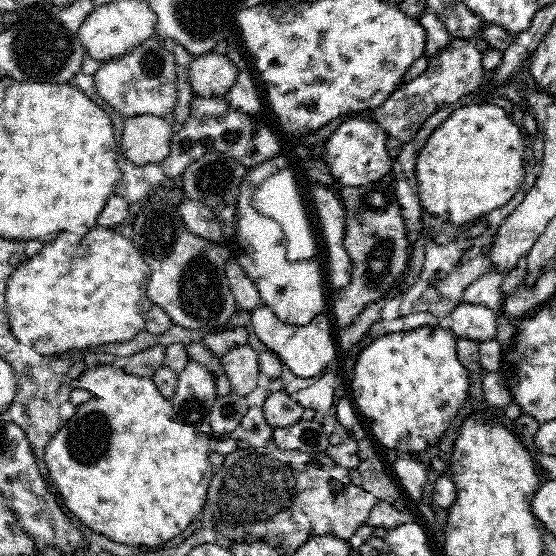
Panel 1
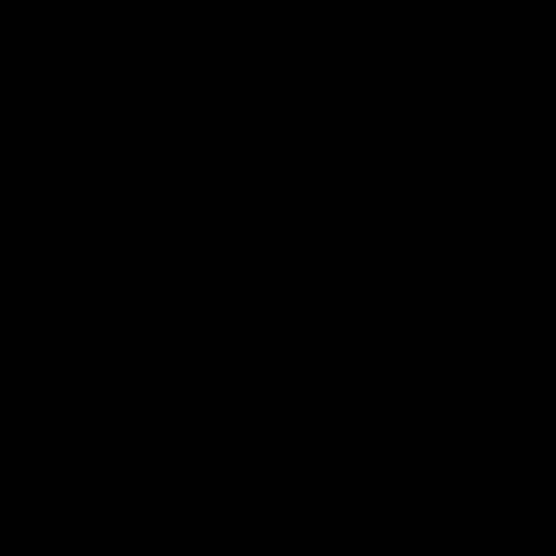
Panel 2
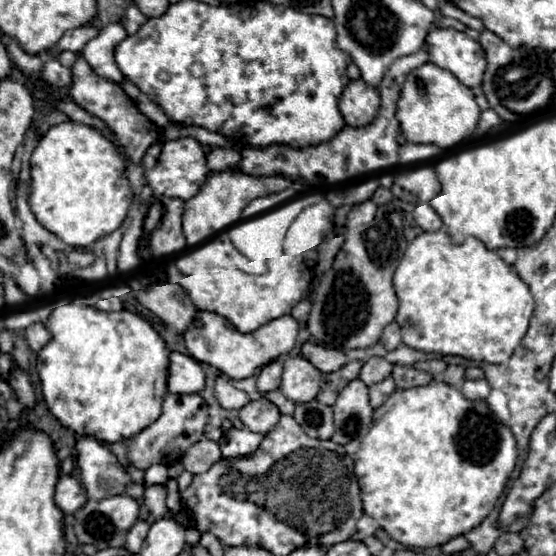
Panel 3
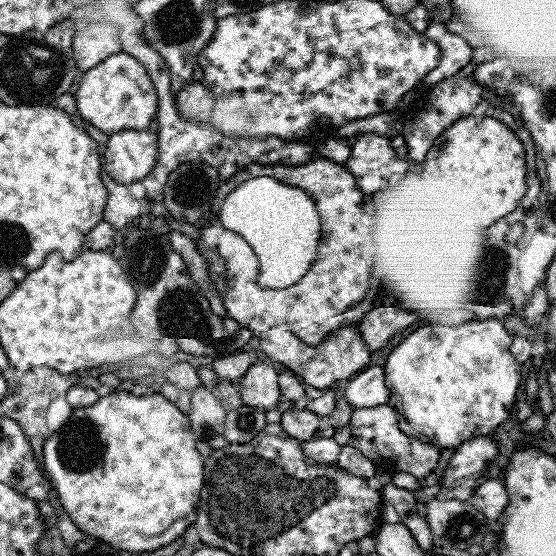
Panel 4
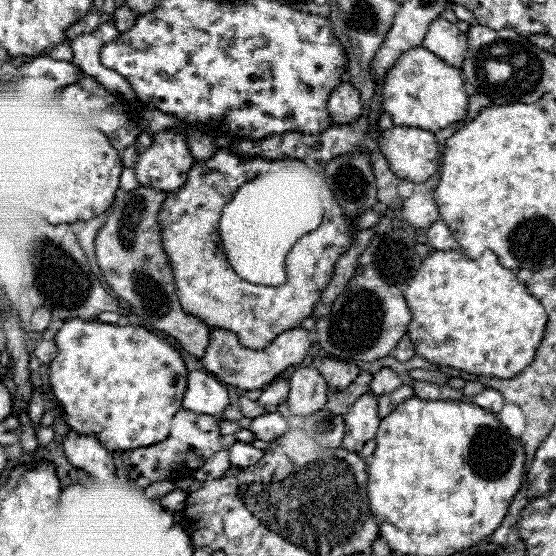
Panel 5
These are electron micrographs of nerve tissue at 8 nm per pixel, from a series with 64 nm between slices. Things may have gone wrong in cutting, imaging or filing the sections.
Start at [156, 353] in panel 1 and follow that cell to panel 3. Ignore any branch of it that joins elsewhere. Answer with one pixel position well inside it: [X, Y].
[404, 378]

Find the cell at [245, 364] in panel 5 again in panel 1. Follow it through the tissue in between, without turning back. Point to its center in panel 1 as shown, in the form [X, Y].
[308, 351]

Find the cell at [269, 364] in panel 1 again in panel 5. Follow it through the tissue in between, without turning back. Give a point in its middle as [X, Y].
[276, 394]

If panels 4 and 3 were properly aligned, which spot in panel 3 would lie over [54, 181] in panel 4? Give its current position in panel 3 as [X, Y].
[489, 155]

